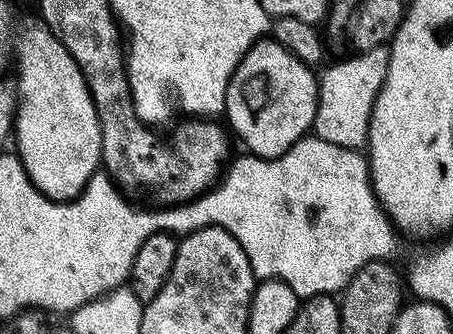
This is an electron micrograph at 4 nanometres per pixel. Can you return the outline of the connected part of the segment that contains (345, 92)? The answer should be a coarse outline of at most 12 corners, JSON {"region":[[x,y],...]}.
{"region":[[363,50],[318,78],[313,133],[362,150],[390,51]]}

